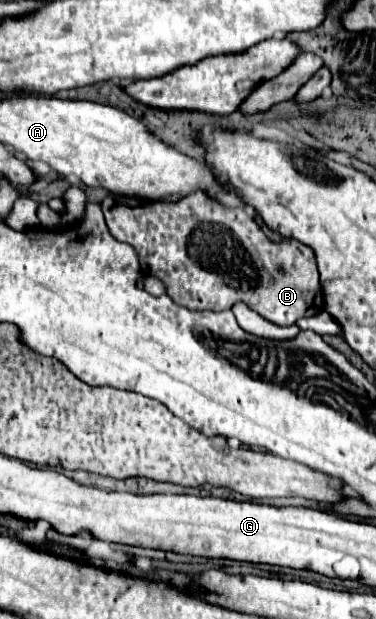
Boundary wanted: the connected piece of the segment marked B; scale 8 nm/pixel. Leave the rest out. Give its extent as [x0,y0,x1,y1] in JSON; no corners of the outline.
[102,192,324,340]

